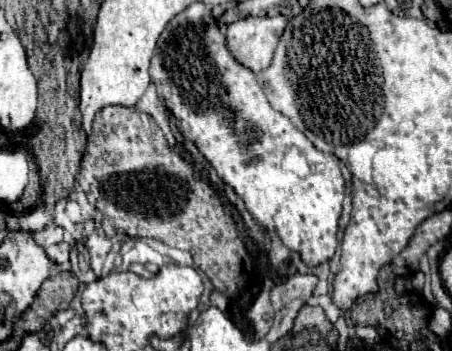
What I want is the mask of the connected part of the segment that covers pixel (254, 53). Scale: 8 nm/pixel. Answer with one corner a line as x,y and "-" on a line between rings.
286,16
244,18
240,22
234,22
226,30
228,50
240,64
252,72
260,72
270,66
286,22

